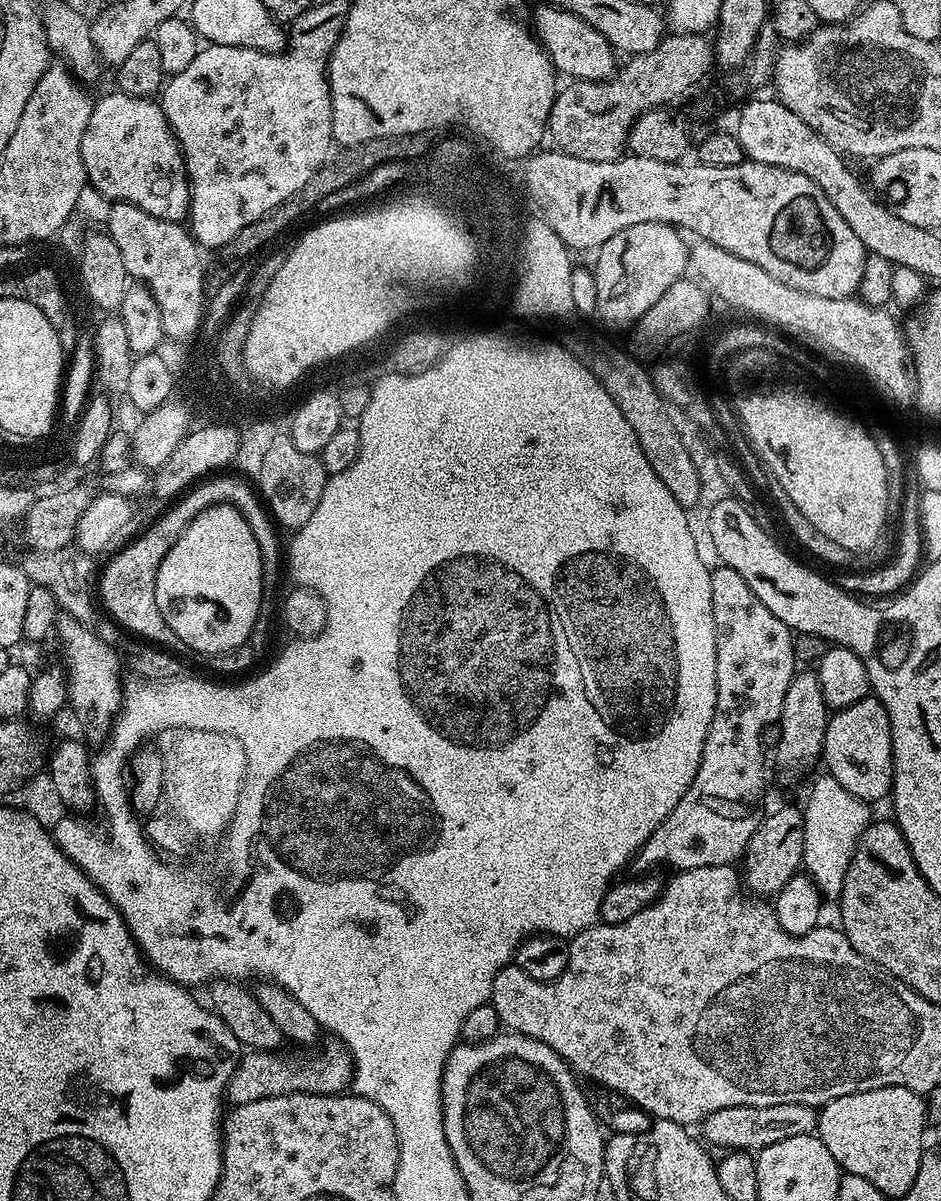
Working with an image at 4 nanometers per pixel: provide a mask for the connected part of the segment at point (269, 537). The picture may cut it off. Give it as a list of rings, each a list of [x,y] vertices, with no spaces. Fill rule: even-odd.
[[[216,474],[211,478],[201,479],[199,482],[191,485],[179,498],[173,499],[167,505],[168,509],[141,534],[137,540],[132,540],[125,546],[121,552],[116,552],[112,556],[112,561],[105,566],[104,572],[98,576],[98,600],[104,603],[104,608],[125,628],[128,632],[133,632],[136,636],[141,636],[141,641],[151,642],[156,646],[163,646],[165,649],[172,650],[177,647],[178,641],[174,630],[170,630],[170,626],[166,626],[166,618],[162,618],[162,610],[158,610],[158,602],[156,601],[156,579],[158,578],[158,566],[162,566],[162,558],[166,558],[166,554],[170,554],[170,550],[174,546],[174,542],[178,542],[180,535],[186,530],[186,526],[190,526],[190,522],[194,518],[198,518],[198,514],[202,514],[202,510],[206,510],[210,506],[218,506],[219,504],[229,504],[234,506],[248,520],[249,526],[254,530],[254,538],[260,547],[262,554],[262,562],[265,569],[272,570],[279,564],[282,564],[282,544],[280,548],[280,540],[276,537],[278,533],[277,525],[274,523],[267,507],[262,503],[257,489],[251,483],[248,484],[236,474]]]

